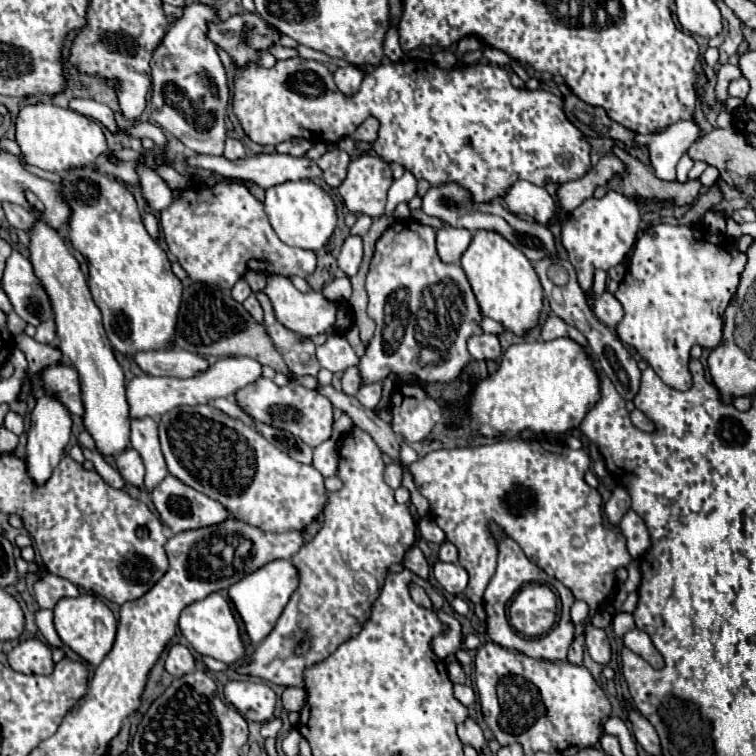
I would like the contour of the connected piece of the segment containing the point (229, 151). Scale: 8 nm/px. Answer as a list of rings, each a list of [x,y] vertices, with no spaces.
[[[227,137],[225,139],[225,153],[223,155],[227,159],[241,159],[241,157],[245,157],[245,145],[239,139]]]

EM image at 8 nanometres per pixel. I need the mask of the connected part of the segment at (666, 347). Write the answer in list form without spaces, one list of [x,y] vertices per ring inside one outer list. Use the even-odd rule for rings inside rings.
[[[659,223],[643,231],[633,247],[625,279],[615,291],[625,311],[617,335],[623,343],[633,345],[661,381],[673,389],[693,387],[687,363],[695,343],[705,349],[721,345],[723,315],[743,271],[743,253],[733,243],[733,237],[715,235],[705,227]]]

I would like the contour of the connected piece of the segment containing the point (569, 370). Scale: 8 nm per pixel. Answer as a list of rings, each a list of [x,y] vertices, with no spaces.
[[[561,337],[553,341],[525,341],[511,345],[495,375],[483,379],[471,395],[469,415],[471,421],[479,423],[479,433],[485,437],[515,437],[523,429],[531,429],[535,433],[565,433],[581,425],[585,415],[595,407],[601,399],[601,373],[595,367],[595,357],[587,351],[587,347],[579,345],[573,339]]]

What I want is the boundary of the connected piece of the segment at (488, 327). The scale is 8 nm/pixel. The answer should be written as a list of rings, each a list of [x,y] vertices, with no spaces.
[[[483,317],[481,329],[483,329],[485,333],[491,333],[491,335],[501,335],[501,333],[505,333],[505,327],[503,327],[499,321],[493,321],[493,319],[489,319],[489,317]]]

